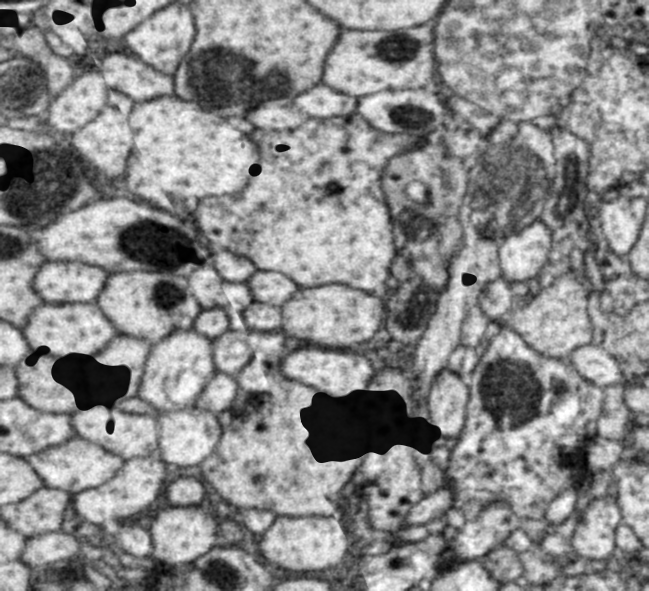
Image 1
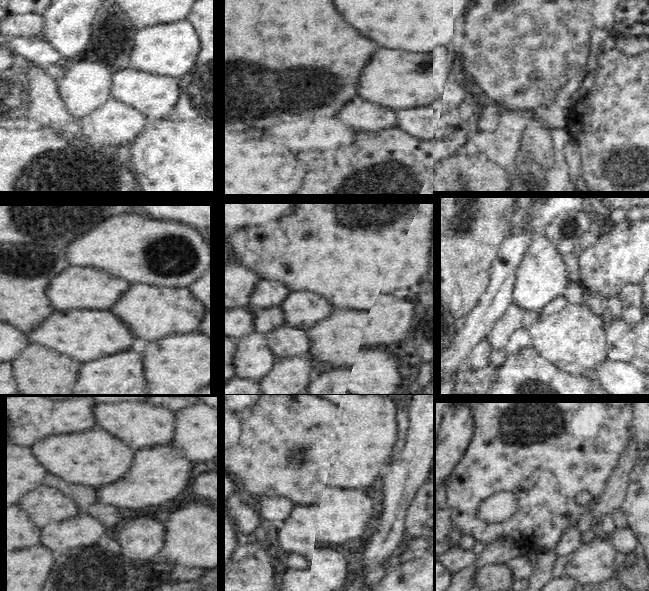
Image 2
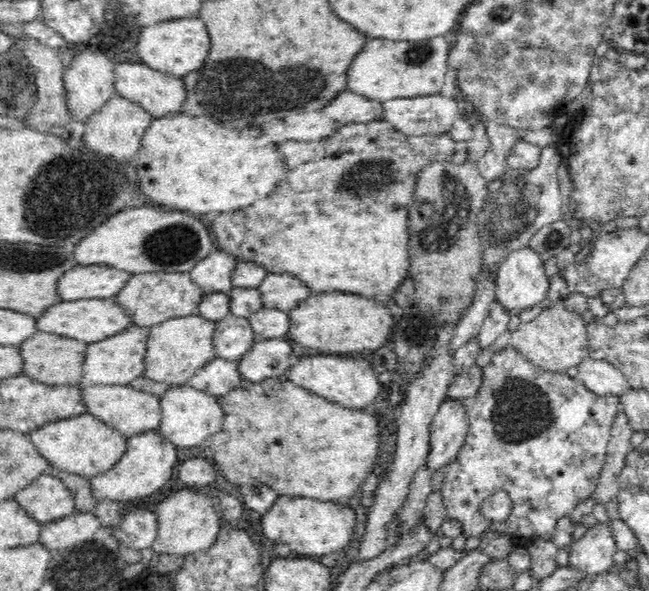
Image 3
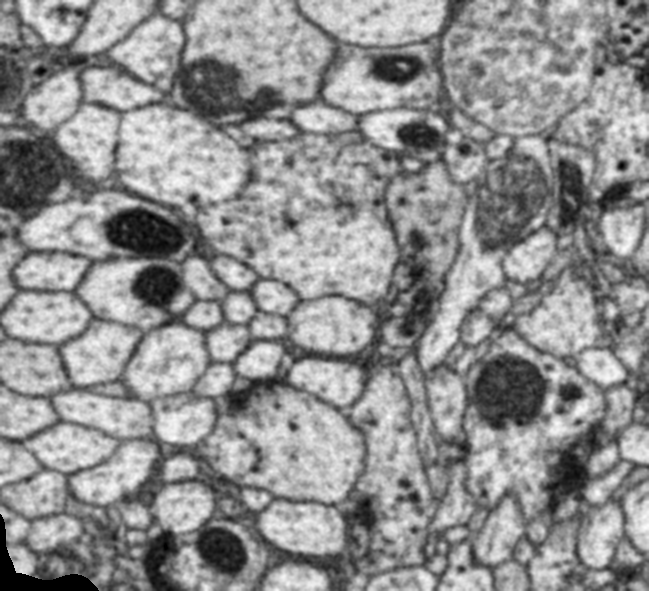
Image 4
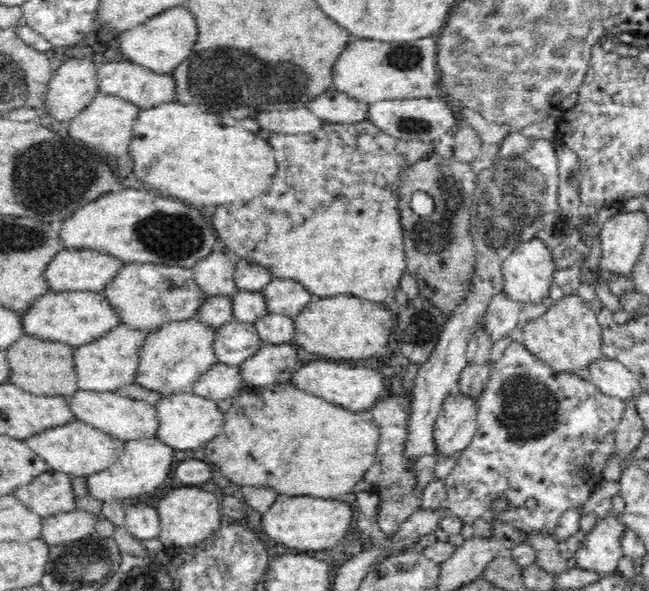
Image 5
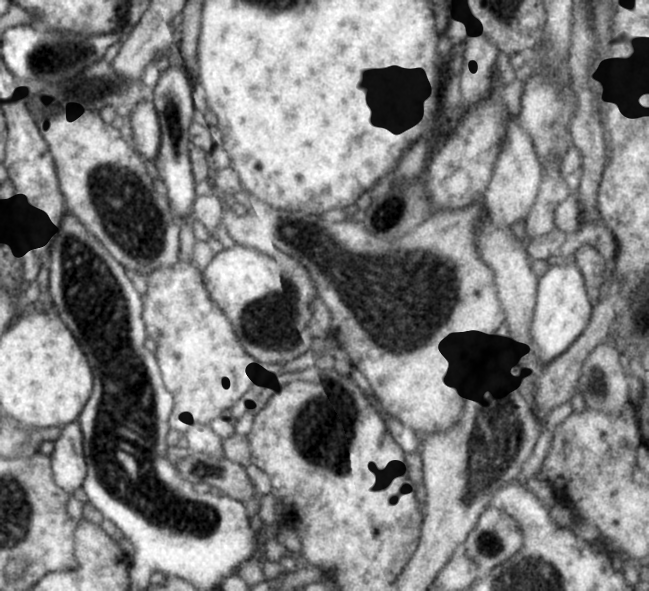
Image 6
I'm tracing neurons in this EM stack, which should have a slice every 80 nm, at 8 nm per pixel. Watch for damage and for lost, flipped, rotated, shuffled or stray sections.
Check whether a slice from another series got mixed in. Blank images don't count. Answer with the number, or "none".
6

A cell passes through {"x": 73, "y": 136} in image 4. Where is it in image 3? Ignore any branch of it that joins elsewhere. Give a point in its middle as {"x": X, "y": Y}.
{"x": 119, "y": 131}

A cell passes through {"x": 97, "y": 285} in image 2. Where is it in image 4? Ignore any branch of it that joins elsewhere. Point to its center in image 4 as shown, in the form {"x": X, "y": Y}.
{"x": 63, "y": 272}

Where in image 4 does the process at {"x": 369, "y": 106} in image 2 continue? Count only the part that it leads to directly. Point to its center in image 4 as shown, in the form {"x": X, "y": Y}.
{"x": 318, "y": 117}

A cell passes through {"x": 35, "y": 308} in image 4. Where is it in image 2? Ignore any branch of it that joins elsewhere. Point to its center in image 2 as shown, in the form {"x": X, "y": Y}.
{"x": 88, "y": 336}

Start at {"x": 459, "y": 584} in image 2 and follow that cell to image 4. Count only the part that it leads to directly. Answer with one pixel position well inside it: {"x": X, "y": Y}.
{"x": 502, "y": 530}

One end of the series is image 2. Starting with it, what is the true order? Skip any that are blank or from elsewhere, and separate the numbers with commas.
2, 3, 5, 1, 4

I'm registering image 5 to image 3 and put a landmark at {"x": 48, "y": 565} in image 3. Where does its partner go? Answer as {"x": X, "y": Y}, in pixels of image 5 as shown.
{"x": 54, "y": 556}

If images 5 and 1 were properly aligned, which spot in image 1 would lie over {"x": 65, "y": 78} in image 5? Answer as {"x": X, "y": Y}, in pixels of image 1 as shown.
{"x": 87, "y": 86}

